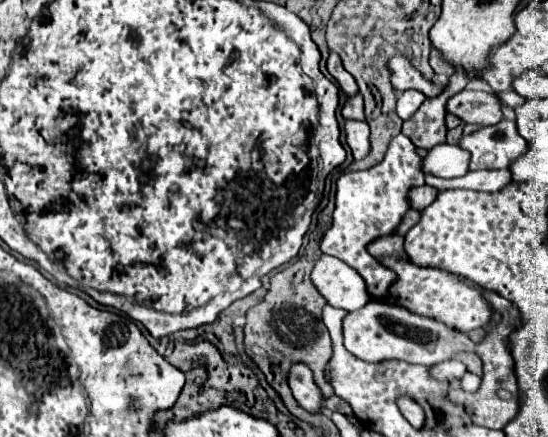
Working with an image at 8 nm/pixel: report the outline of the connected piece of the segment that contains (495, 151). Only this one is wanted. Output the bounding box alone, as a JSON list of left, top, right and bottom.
[460,119,526,171]

